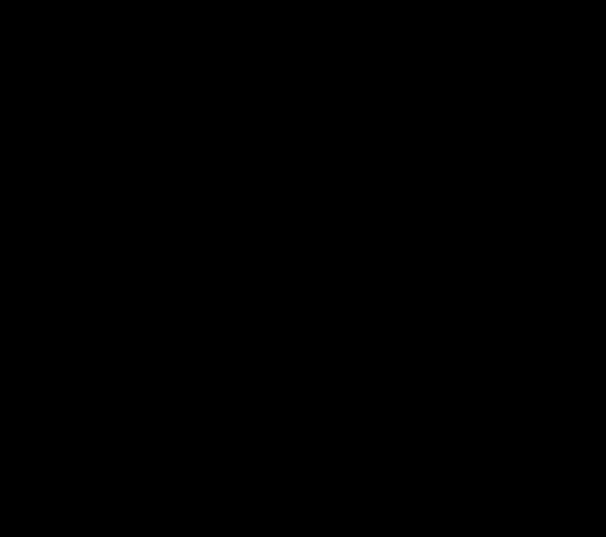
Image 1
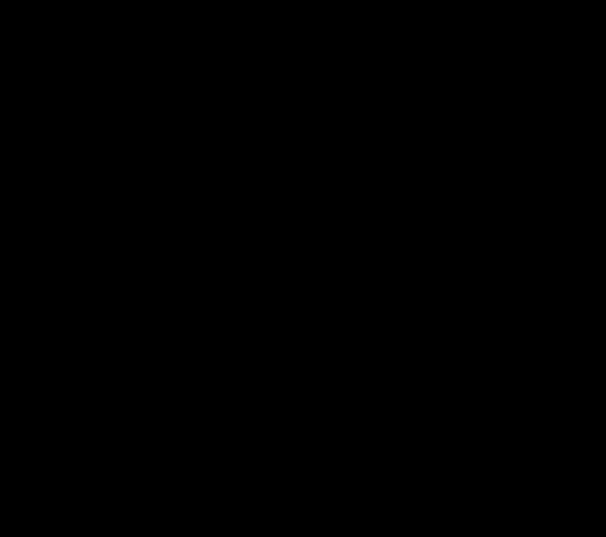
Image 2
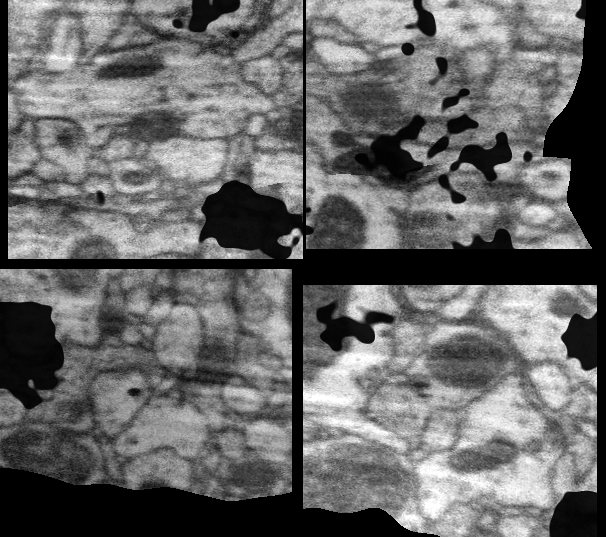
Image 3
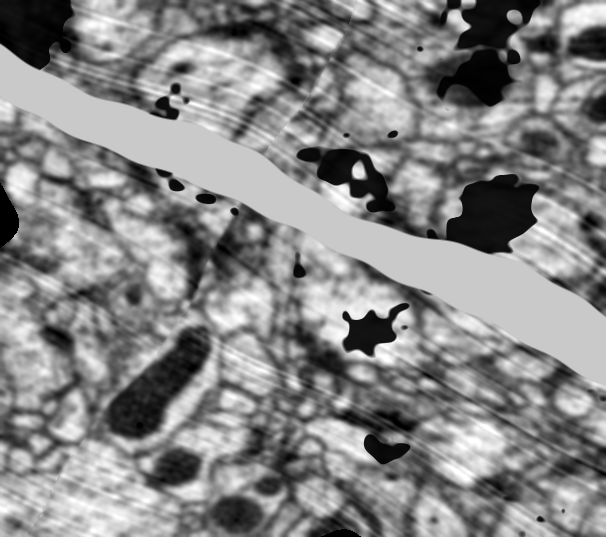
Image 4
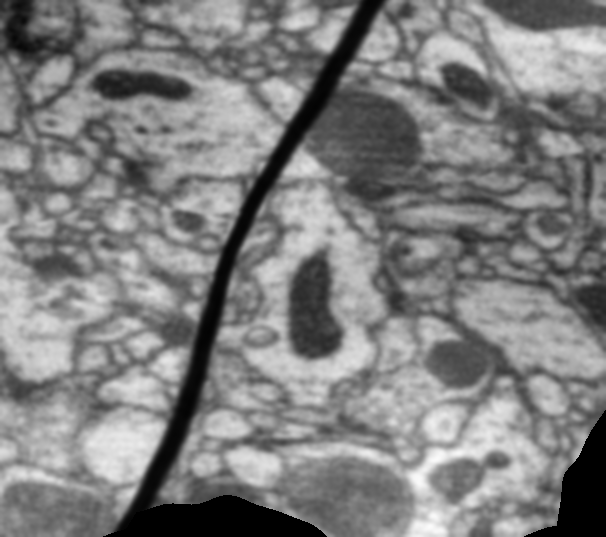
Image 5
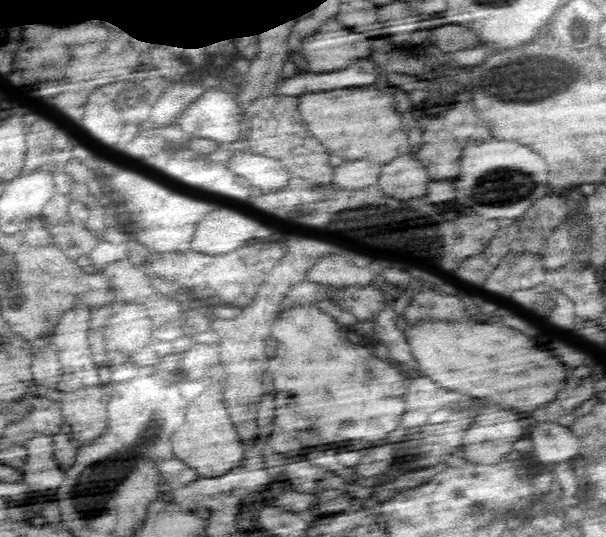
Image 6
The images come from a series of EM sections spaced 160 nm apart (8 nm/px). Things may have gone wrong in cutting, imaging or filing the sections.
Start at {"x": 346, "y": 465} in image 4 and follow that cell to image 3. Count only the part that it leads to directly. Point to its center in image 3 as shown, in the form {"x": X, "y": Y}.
{"x": 270, "y": 440}

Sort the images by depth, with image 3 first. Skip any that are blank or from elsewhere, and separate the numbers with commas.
3, 5, 6, 4

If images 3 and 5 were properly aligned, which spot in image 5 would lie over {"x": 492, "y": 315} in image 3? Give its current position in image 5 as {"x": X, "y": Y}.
{"x": 486, "y": 314}

